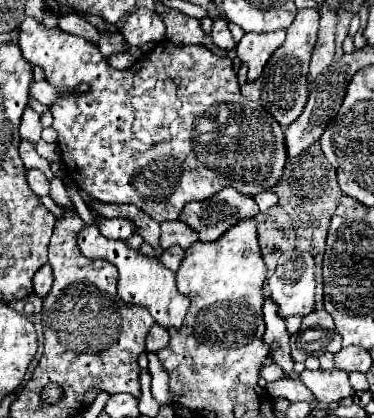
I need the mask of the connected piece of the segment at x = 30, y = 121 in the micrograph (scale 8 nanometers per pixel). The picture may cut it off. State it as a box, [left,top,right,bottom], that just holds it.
[19,107,41,141]

